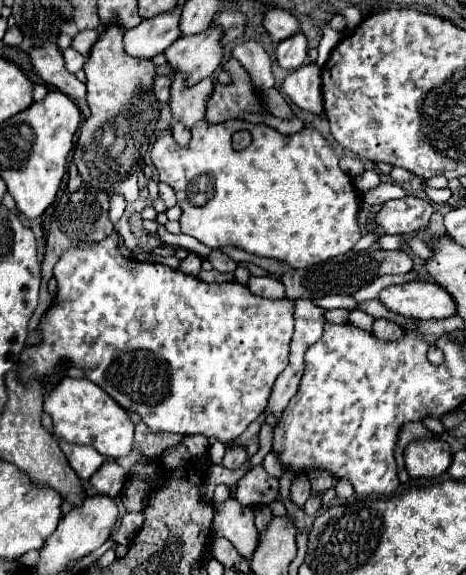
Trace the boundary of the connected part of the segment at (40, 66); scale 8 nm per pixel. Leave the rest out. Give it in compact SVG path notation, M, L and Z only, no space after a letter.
M43 45L41 49L31 49L29 55L35 71L47 85L53 85L73 101L85 99L87 87L65 69L63 55L57 45Z

